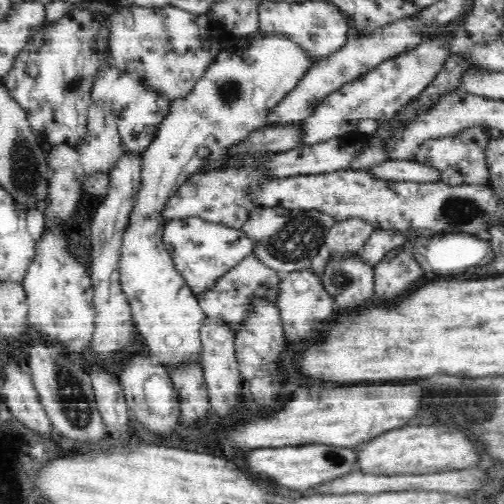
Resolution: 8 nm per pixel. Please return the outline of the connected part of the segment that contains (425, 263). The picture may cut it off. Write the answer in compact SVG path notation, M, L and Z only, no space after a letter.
M436 234L436 236L418 236L412 243L412 251L414 251L414 258L418 264L432 274L446 274L450 270L450 274L462 272L466 268L472 266L486 266L490 260L494 260L494 251L490 246L489 241L485 239L476 238L469 234Z

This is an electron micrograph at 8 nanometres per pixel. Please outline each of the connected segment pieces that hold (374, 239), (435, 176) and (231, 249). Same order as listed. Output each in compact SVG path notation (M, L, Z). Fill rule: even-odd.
M375 230L359 252L359 257L372 268L398 246L403 246L407 236L394 230Z
M388 160L382 165L366 169L368 173L376 175L379 179L394 179L400 182L440 182L441 174L436 168L415 162Z
M198 217L166 222L162 242L170 253L176 270L184 277L195 297L206 293L212 286L217 286L218 280L245 260L255 247L254 241L242 229L228 228Z

